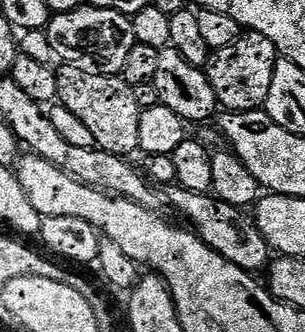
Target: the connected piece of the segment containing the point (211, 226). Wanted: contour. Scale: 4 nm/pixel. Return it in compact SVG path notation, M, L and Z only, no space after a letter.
M176 183L166 186L163 193L166 193L168 201L190 222L187 223L194 229L197 236L202 241L206 241L219 255L223 255L223 259L235 263L235 267L252 274L256 274L258 272L257 269L264 270L268 266L271 260L271 250L267 239L259 231L256 220L252 216L247 217L240 206L229 204L225 200L219 200L212 194L187 191L186 188Z

